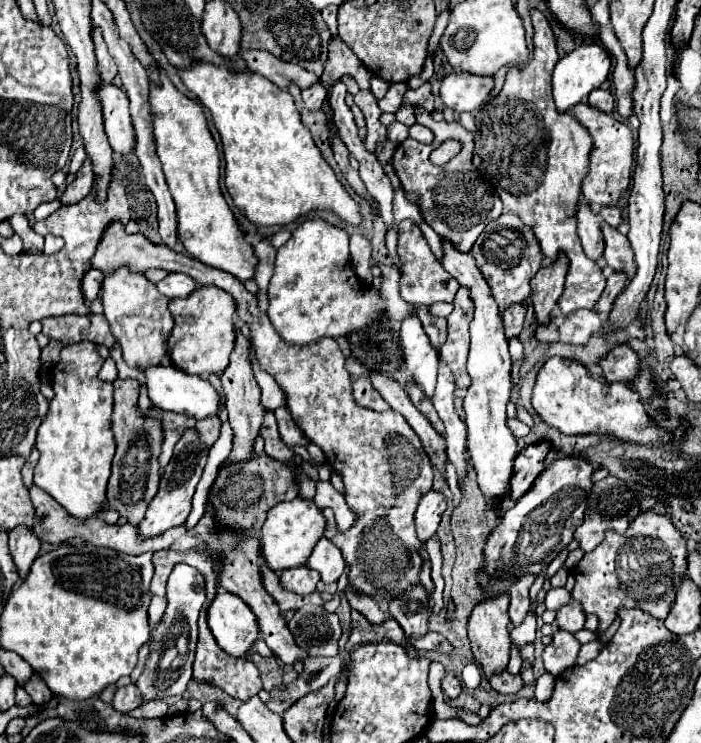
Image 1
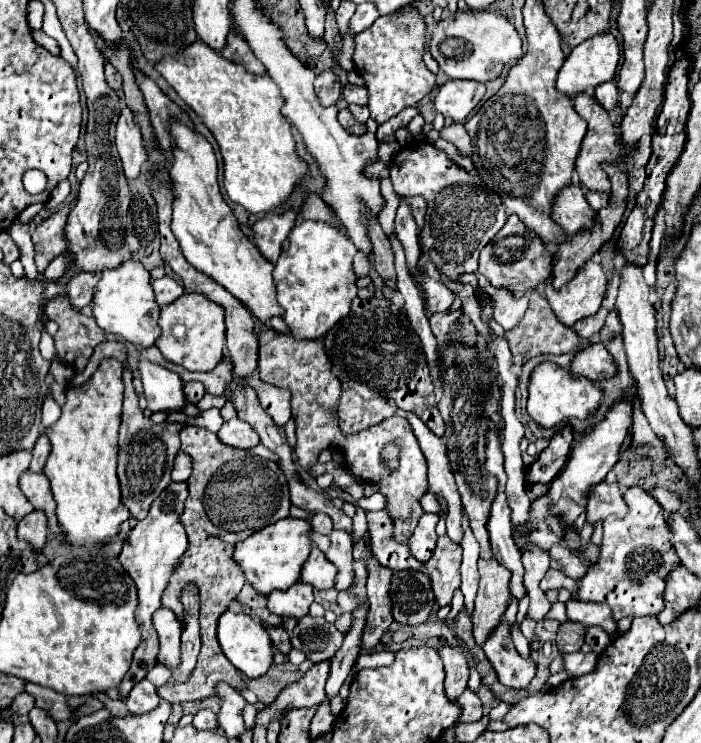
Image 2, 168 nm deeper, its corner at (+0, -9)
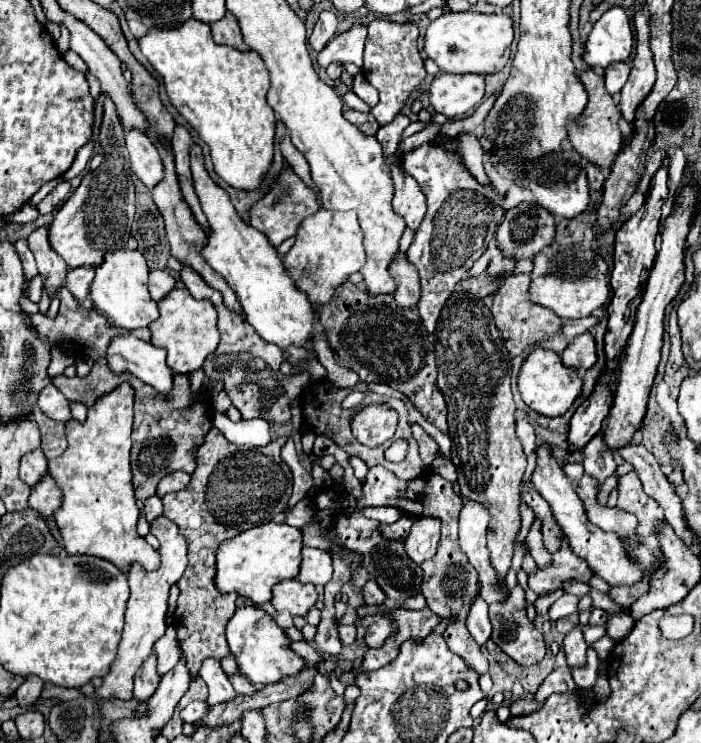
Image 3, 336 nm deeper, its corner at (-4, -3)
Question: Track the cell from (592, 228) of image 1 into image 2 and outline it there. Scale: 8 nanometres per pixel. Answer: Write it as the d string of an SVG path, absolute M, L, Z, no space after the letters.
M571 184L559 192L555 198L555 208L553 208L555 222L561 224L561 228L567 232L567 236L575 236L579 232L589 232L595 226L597 214L593 208L587 204L581 186Z

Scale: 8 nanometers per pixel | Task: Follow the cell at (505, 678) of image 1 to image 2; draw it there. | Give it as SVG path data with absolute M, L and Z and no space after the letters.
M503 622L491 640L483 646L487 660L491 662L497 680L509 688L527 688L535 676L535 666L531 660L523 660L511 642L511 632L507 622Z

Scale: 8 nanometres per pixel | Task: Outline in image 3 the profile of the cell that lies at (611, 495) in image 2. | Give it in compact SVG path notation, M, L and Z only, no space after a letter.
M595 434L589 444L583 448L583 468L587 474L595 476L599 482L603 482L607 476L611 476L617 468L615 460L613 460L613 454L609 450L609 446L605 444L605 438L603 434Z

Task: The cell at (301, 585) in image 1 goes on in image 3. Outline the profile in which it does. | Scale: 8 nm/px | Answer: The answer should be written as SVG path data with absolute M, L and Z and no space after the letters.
M287 580L275 584L271 604L277 612L287 610L291 616L307 616L307 612L317 602L317 590L311 584L301 584L297 580Z

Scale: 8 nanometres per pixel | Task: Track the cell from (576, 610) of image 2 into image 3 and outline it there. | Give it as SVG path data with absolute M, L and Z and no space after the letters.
M615 614L615 616L609 616L607 618L607 634L613 638L613 640L619 640L623 636L627 636L633 628L633 618L629 614Z

